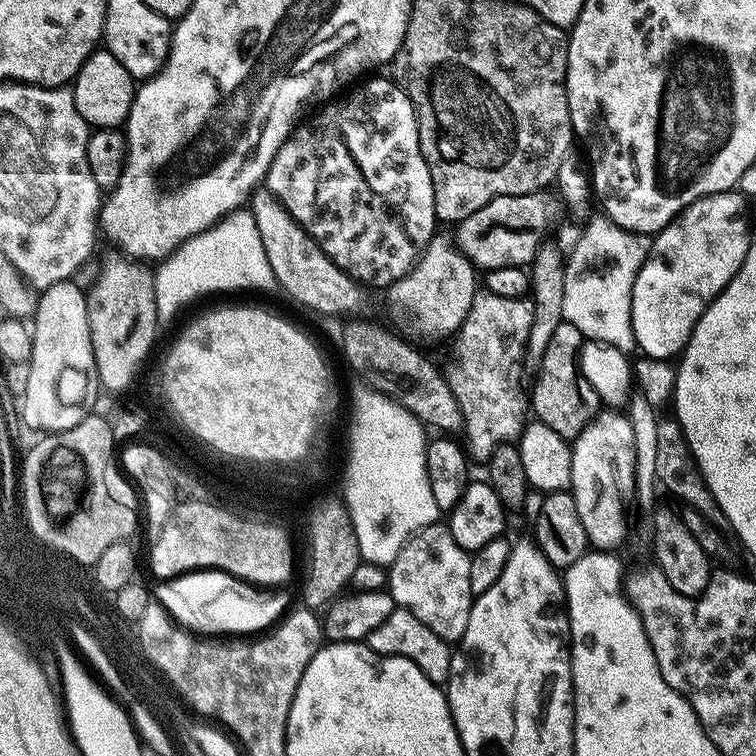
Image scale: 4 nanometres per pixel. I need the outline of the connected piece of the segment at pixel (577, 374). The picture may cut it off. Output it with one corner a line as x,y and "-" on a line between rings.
562,323
554,330
550,342
546,346
546,354
542,354
542,362
535,369
536,385
530,388
530,408
535,419
541,424
550,426
554,434
569,442
575,441
601,411
602,405
594,386
586,382
580,369
580,347
586,339
577,326

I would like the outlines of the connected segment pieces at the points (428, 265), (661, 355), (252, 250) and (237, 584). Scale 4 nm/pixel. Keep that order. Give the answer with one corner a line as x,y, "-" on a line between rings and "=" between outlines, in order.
433,238
420,253
415,266
386,290
388,312
397,325
392,324
405,337
416,342
444,339
447,341
455,337
478,291
477,269
462,255
459,248
440,239
=
729,190
727,192
719,192
718,194
710,194
695,200
690,206
686,206
679,214
675,216
668,225
660,232
655,233
652,240
652,248
648,257
645,258
644,264
638,270
636,281
633,284
632,292
632,322
633,332
636,335
636,347
640,352
644,351
649,356
649,361
664,362
668,356
668,352
673,358
679,357
683,353
684,348
688,345
688,339
692,336
692,331
696,325
695,320
702,318
704,311
710,306
710,302
715,298
717,291
724,288
730,282
730,278
734,278
734,274
738,274
738,270
742,266
742,262
746,258
750,247
748,241
748,204
750,204
749,197
745,196
739,190
=
237,210
223,216
206,231
191,236
185,244
179,244
169,256
159,261
154,275
156,314
161,321
170,319
183,304
207,292
268,288
276,284
266,250
262,250
262,238
258,238
258,226
254,226
254,218
248,210
=
197,570
196,580
192,580
192,588
196,588
196,608
192,608
192,620
196,620
196,627
204,634
260,634
271,629
290,608
284,590
265,590
255,584
249,584
247,580
239,580
229,572
221,572
218,576
204,576

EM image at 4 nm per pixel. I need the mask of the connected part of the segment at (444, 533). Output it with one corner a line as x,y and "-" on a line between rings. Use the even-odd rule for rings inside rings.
437,522
420,529
409,537
404,548
394,558
386,572
386,592
392,595
392,604
410,610
414,618
421,620
434,634
449,642
459,642
464,636
466,622
470,622
473,594
470,590
471,555
454,542
454,534
448,529
447,523

